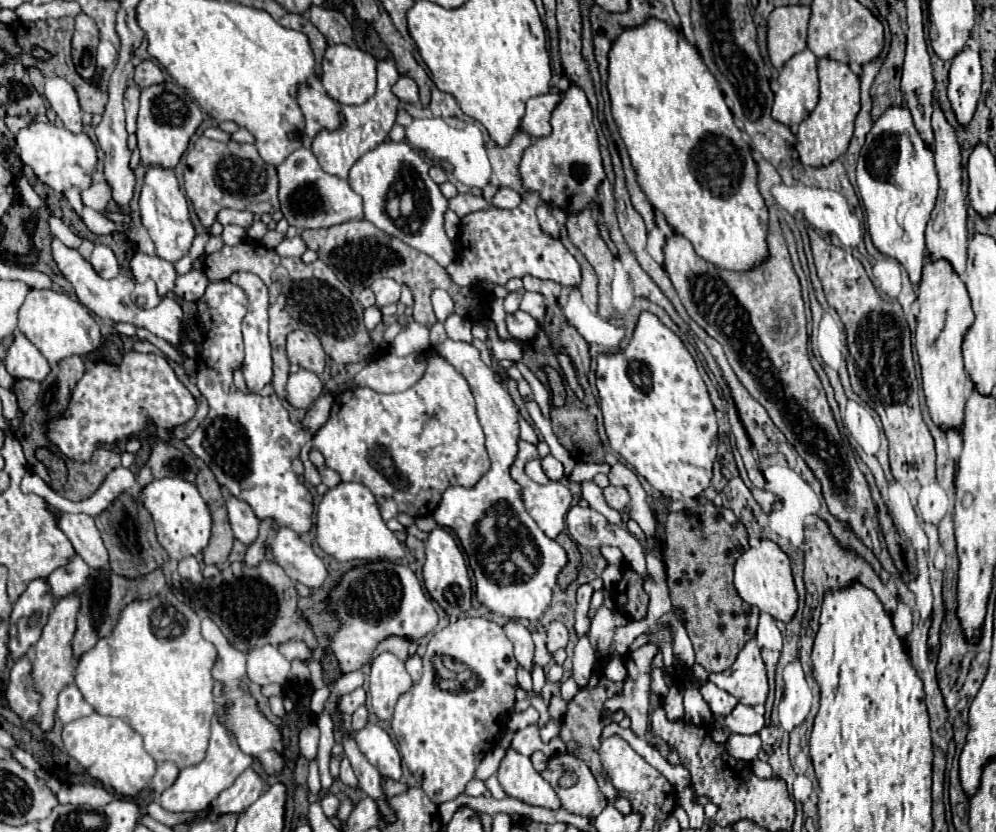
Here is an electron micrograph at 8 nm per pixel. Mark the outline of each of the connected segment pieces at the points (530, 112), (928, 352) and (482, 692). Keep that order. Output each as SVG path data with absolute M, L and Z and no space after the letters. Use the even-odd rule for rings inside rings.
M550 90L544 96L534 96L526 102L526 114L522 118L522 130L534 136L548 136L550 134L550 114L560 102L560 92Z
M926 260L922 282L918 286L918 302L920 312L916 318L916 352L922 366L922 386L930 416L944 430L962 426L966 388L970 388L970 378L964 370L960 346L964 332L974 322L974 312L970 308L966 286L958 272L950 268L948 260Z
M480 616L458 618L436 632L422 659L422 678L398 698L392 730L404 764L428 798L440 806L464 792L484 754L494 746L494 736L502 732L502 722L506 724L516 702L518 662L502 626ZM466 668L470 674L462 676Z

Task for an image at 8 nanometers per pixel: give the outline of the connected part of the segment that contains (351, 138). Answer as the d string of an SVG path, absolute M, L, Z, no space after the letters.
M390 58L380 60L380 62L378 62L378 90L376 90L376 94L374 94L368 102L364 102L364 104L360 104L360 106L342 106L342 114L344 114L344 118L346 118L344 128L336 130L336 132L322 130L322 132L314 138L314 142L312 142L312 152L314 152L314 156L318 158L318 162L320 162L320 166L322 166L324 172L334 174L334 176L338 176L338 178L348 178L350 168L352 168L366 152L374 150L378 144L382 144L382 142L388 138L388 134L390 134L390 130L392 130L392 126L394 126L394 122L396 122L396 112L398 112L396 104L400 104L398 96L394 96L394 92L392 92L392 86L396 84L398 76L400 76L400 74L398 74L398 70L396 70L394 60L390 60Z

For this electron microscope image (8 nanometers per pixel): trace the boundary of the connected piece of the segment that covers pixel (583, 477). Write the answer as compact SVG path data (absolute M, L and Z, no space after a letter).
M578 462L570 474L570 480L572 482L586 482L586 480L592 480L596 474L606 474L608 468L610 466L606 463Z

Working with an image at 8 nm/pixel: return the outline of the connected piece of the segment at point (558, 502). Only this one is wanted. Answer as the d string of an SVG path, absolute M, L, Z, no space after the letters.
M520 439L518 444L519 451L516 457L512 468L510 469L510 474L520 487L522 488L522 500L524 506L526 506L526 510L528 510L528 514L536 520L536 524L538 524L538 528L546 534L546 536L550 536L550 538L556 538L560 532L564 532L566 530L566 512L568 512L568 508L570 508L570 504L572 504L572 492L562 484L562 482L548 482L548 484L534 484L534 480L530 480L528 476L526 476L526 472L524 471L524 467L527 462L530 460L534 460L534 458L540 458L540 454L538 454L537 447L525 442Z

